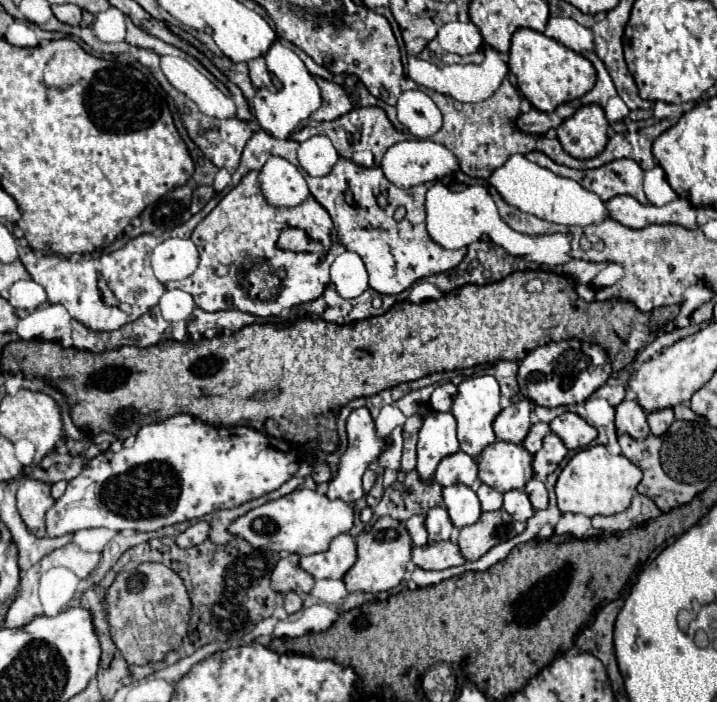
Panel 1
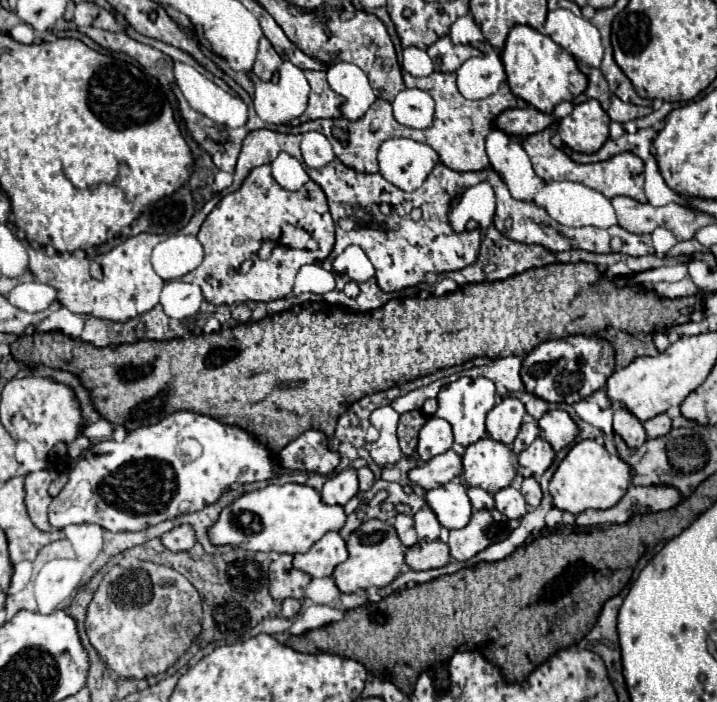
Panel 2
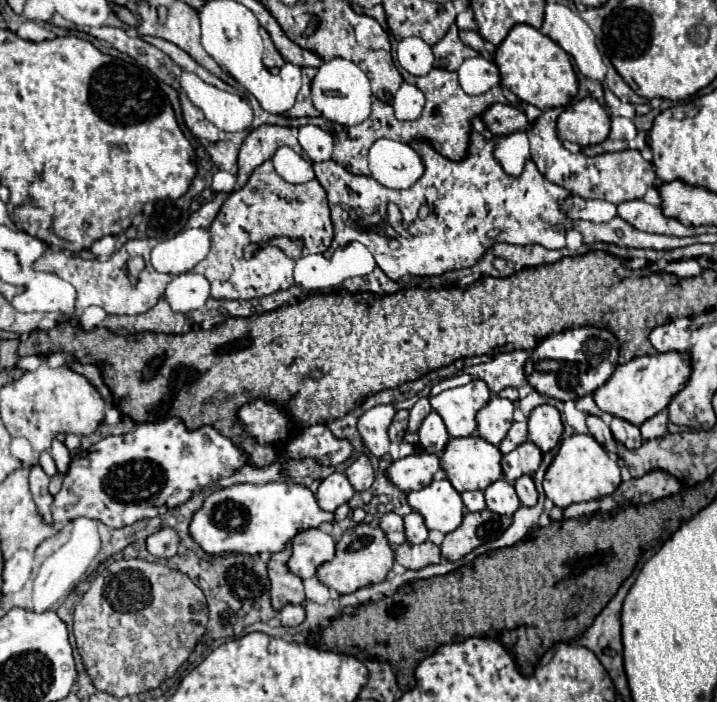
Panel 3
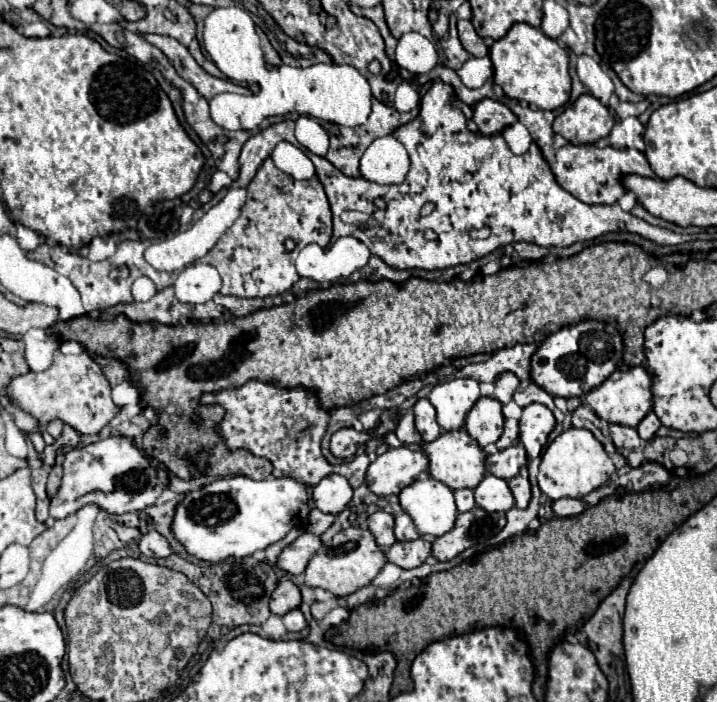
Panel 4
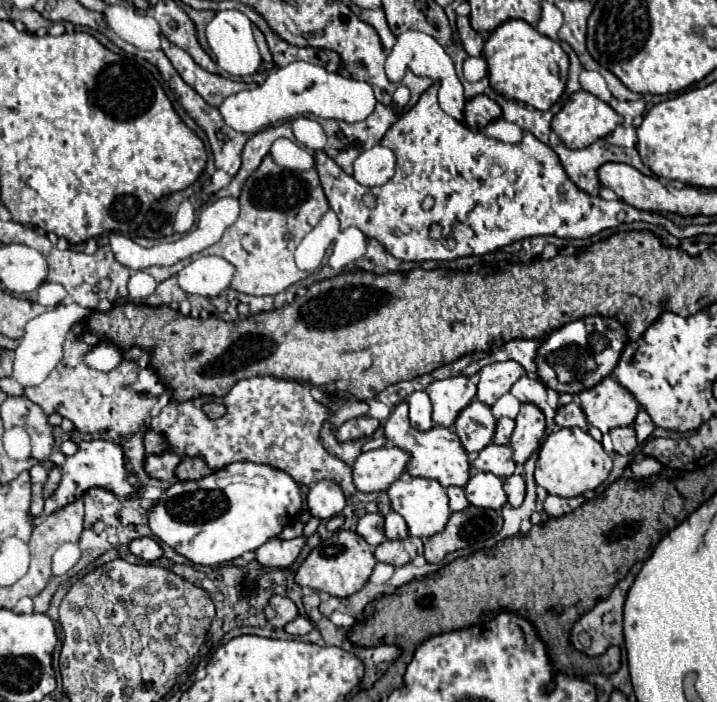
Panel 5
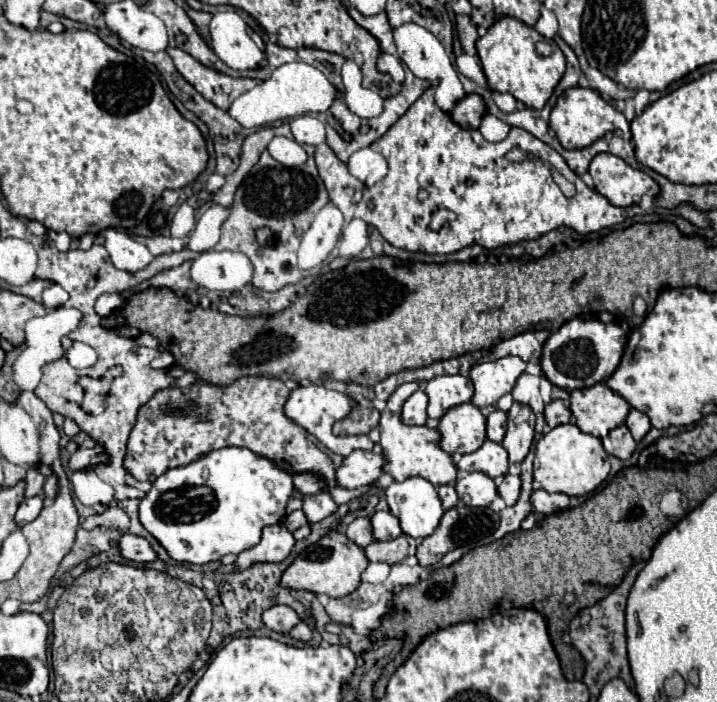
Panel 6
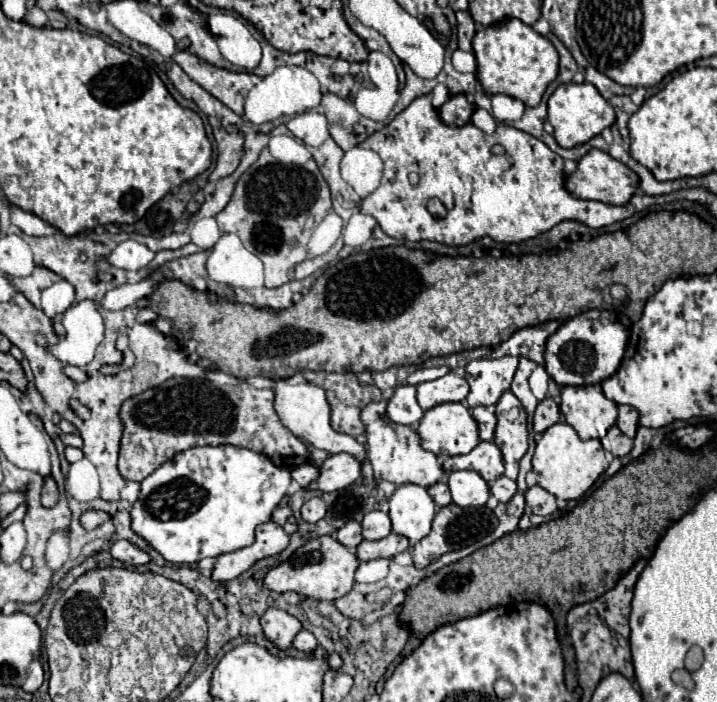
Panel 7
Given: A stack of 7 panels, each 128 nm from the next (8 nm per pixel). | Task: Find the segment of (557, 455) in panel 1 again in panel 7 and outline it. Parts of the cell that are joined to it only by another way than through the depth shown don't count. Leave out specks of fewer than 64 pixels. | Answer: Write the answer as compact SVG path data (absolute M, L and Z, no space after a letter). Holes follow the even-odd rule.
M480 442L470 454L464 456L450 456L444 460L444 470L474 470L478 472L488 484L494 482L504 474L504 458L500 448L494 442Z

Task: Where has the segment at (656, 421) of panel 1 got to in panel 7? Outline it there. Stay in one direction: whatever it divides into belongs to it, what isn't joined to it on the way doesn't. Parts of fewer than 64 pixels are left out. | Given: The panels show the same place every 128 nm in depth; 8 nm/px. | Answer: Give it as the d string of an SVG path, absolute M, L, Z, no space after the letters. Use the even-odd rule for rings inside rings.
M618 406L620 414L618 414L618 422L616 426L622 430L622 434L626 434L628 438L636 436L638 430L638 412L632 406Z

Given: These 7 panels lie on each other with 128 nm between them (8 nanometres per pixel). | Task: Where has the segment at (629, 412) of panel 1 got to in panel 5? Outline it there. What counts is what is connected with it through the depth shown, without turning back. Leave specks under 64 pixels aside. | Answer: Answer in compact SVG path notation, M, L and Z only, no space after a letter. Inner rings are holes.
M630 426L628 428L614 428L614 430L610 430L610 434L612 434L612 442L614 442L614 452L630 454L638 446L636 432Z

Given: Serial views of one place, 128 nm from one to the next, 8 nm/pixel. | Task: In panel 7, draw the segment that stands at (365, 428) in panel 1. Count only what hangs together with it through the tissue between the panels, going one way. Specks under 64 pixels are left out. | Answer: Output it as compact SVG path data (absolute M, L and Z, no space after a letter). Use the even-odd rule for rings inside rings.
M310 498L302 506L302 520L318 522L318 520L322 520L326 516L326 510L328 510L328 506L326 506L326 502L322 498Z

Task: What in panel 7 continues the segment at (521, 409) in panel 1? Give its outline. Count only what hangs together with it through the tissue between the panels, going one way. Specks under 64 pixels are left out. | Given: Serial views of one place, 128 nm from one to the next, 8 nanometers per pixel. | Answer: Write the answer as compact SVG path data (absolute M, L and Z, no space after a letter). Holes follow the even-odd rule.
M460 402L440 404L428 410L416 430L424 448L436 456L468 454L480 442L478 424L470 410Z

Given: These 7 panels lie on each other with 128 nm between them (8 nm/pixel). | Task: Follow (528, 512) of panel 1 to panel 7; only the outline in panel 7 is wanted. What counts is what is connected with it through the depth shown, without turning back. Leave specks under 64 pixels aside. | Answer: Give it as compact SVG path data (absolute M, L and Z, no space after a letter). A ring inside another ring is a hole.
M472 470L450 472L448 486L452 492L452 502L460 504L462 508L484 506L490 496L490 488L486 480L478 472L472 472Z

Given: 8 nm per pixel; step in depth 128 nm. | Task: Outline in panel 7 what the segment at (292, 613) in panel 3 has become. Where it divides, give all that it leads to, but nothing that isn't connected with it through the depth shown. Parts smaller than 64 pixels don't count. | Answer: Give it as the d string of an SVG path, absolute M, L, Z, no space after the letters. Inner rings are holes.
M300 630L298 634L296 634L296 638L294 638L294 646L300 650L300 652L314 652L314 648L316 648L316 638L314 638L314 634L310 632L310 630Z

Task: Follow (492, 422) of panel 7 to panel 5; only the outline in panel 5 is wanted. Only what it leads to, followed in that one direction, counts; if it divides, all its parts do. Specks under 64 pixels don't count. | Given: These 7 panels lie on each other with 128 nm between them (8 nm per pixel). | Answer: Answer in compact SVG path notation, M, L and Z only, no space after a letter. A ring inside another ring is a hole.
M500 418L496 424L496 434L494 434L494 444L498 446L506 446L510 444L514 432L514 420L512 418Z

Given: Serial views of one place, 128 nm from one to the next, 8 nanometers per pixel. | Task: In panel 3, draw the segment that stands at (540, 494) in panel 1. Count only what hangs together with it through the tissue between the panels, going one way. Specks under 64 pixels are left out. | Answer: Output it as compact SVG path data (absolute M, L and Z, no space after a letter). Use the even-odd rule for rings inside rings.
M520 476L520 480L516 480L514 488L518 492L522 506L534 506L538 502L538 492L536 492L532 476Z

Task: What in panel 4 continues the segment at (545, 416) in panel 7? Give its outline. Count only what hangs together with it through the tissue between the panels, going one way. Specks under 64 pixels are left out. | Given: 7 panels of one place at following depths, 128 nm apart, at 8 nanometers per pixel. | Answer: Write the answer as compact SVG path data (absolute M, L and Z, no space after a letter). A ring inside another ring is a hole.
M580 406L572 412L572 424L574 428L586 428L590 430L602 444L606 444L606 436L602 432L602 420L596 416L596 412L590 406Z

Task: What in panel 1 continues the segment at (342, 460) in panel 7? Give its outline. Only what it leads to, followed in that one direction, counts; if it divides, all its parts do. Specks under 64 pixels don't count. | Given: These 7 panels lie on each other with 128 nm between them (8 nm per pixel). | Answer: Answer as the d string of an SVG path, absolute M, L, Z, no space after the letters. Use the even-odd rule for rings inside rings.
M464 452L448 456L448 460L442 460L440 468L436 468L436 482L442 486L452 486L452 484L472 486L476 480L478 480L478 464L472 456Z

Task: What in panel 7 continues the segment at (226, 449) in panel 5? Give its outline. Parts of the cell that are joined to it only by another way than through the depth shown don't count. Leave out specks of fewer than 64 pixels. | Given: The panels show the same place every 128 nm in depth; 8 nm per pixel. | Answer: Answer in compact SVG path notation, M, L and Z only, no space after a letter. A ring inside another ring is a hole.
M170 378L164 384L126 400L120 418L124 420L124 436L120 442L118 470L124 480L142 482L160 464L196 446L234 444L260 452L286 470L294 470L310 460L306 444L280 424L274 410L274 392L270 388L256 388L248 382L216 386L204 382L204 378Z

